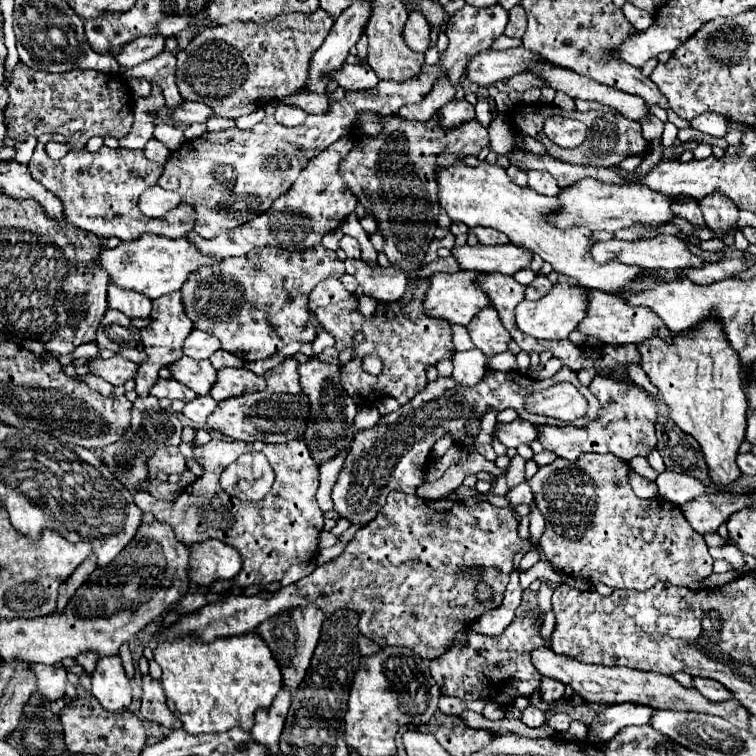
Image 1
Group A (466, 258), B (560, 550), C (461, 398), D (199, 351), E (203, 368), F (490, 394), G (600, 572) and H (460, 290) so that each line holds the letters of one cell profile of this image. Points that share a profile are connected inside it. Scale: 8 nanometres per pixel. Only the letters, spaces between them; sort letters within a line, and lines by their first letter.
A
B G
C F
D
E
H

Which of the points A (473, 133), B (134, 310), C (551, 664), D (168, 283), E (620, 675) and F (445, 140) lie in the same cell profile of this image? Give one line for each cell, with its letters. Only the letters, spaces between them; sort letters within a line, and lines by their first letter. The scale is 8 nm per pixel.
A F
B
C E
D

